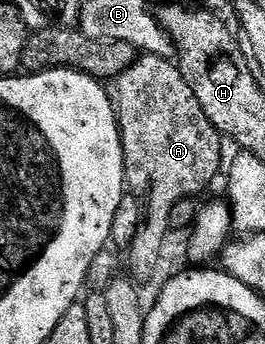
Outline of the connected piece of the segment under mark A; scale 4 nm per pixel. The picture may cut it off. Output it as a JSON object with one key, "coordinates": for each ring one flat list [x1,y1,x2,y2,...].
{"coordinates":[[145,53,139,54,127,71,113,80,112,98,114,112,118,114,118,128,122,134,124,165,126,166,126,186,129,194,138,198,142,206,142,224,134,231,134,240,130,243,130,271,135,280,150,279,158,262,162,259,162,246,166,243,166,234,171,234,169,218,178,201,200,196,202,190,213,179,219,178,220,143,223,137,214,128,212,121,200,109,196,93,184,81,182,70,177,62]]}

